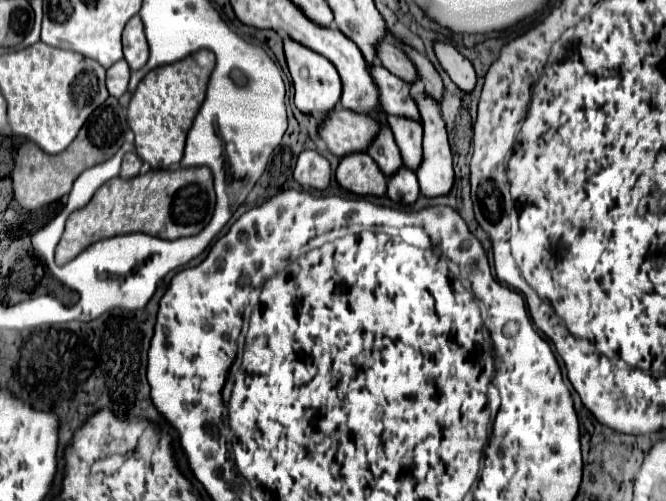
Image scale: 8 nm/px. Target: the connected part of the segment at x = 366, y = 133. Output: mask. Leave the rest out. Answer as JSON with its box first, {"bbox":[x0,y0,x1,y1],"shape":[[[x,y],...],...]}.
{"bbox":[317,106,377,158],"shape":[[[335,106],[325,114],[317,132],[329,152],[341,158],[357,150],[367,150],[369,140],[377,134],[377,122],[343,106]]]}

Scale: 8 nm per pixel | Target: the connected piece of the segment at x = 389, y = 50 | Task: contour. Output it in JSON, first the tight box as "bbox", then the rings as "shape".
{"bbox":[377,42,417,82],"shape":[[[381,42],[377,44],[377,58],[379,62],[389,70],[393,72],[395,76],[399,76],[401,80],[405,82],[417,82],[417,72],[415,72],[415,66],[409,62],[407,54],[397,48],[395,44],[391,42]]]}

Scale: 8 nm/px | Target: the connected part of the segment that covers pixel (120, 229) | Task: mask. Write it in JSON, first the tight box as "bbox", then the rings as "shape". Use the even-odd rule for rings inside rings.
{"bbox":[55,168,215,266],"shape":[[[177,168],[177,170],[151,170],[145,176],[129,180],[111,178],[105,182],[85,208],[75,210],[65,226],[65,232],[55,250],[59,266],[73,260],[89,244],[119,234],[145,232],[165,240],[199,234],[213,216],[215,190],[213,174],[209,168]]]}

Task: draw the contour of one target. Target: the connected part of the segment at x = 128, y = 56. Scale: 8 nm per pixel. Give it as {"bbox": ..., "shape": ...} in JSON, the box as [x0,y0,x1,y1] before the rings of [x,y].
{"bbox":[123,16,149,72],"shape":[[[133,16],[123,30],[123,54],[133,72],[145,66],[147,62],[149,50],[147,50],[147,38],[143,32],[141,16]]]}

